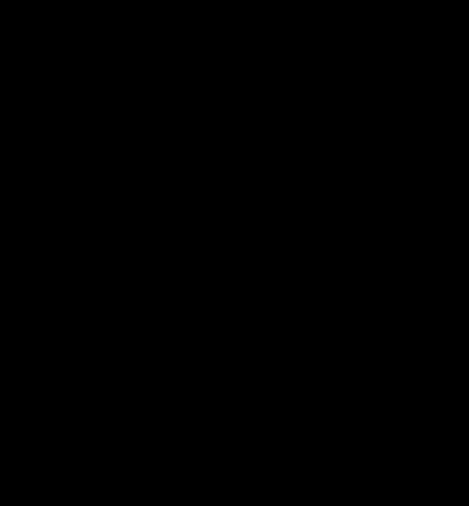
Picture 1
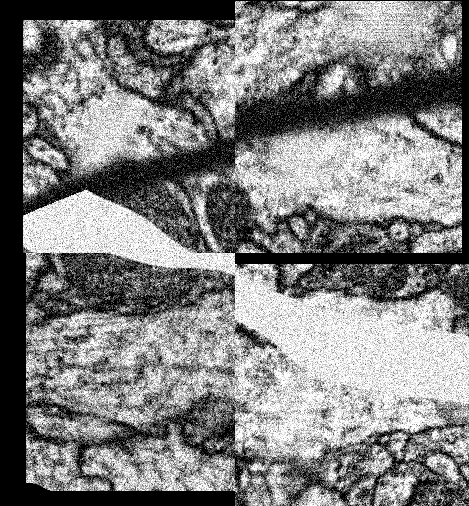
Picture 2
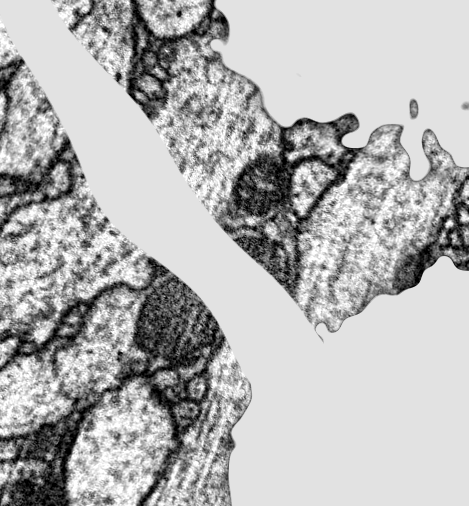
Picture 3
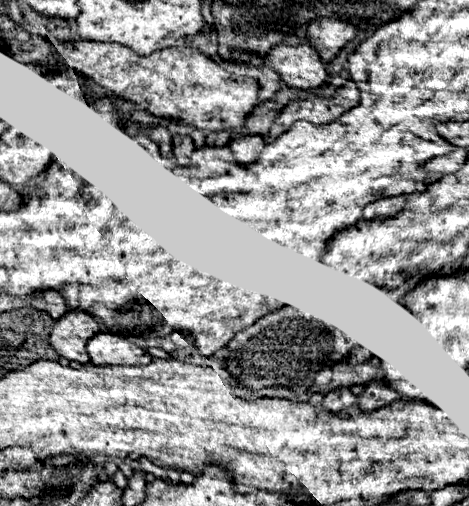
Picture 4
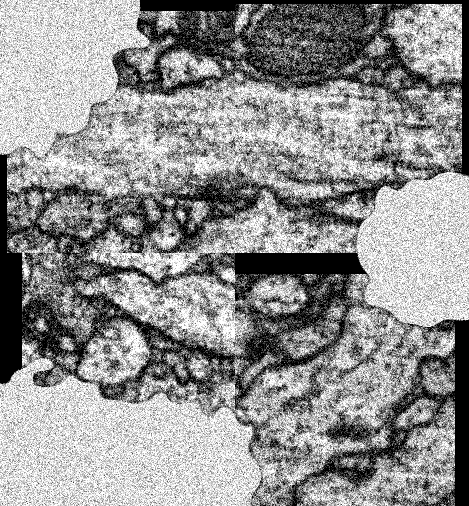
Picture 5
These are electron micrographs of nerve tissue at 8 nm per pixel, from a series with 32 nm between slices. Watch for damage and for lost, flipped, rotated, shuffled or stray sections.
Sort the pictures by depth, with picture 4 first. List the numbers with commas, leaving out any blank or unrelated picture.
4, 3, 5, 2

